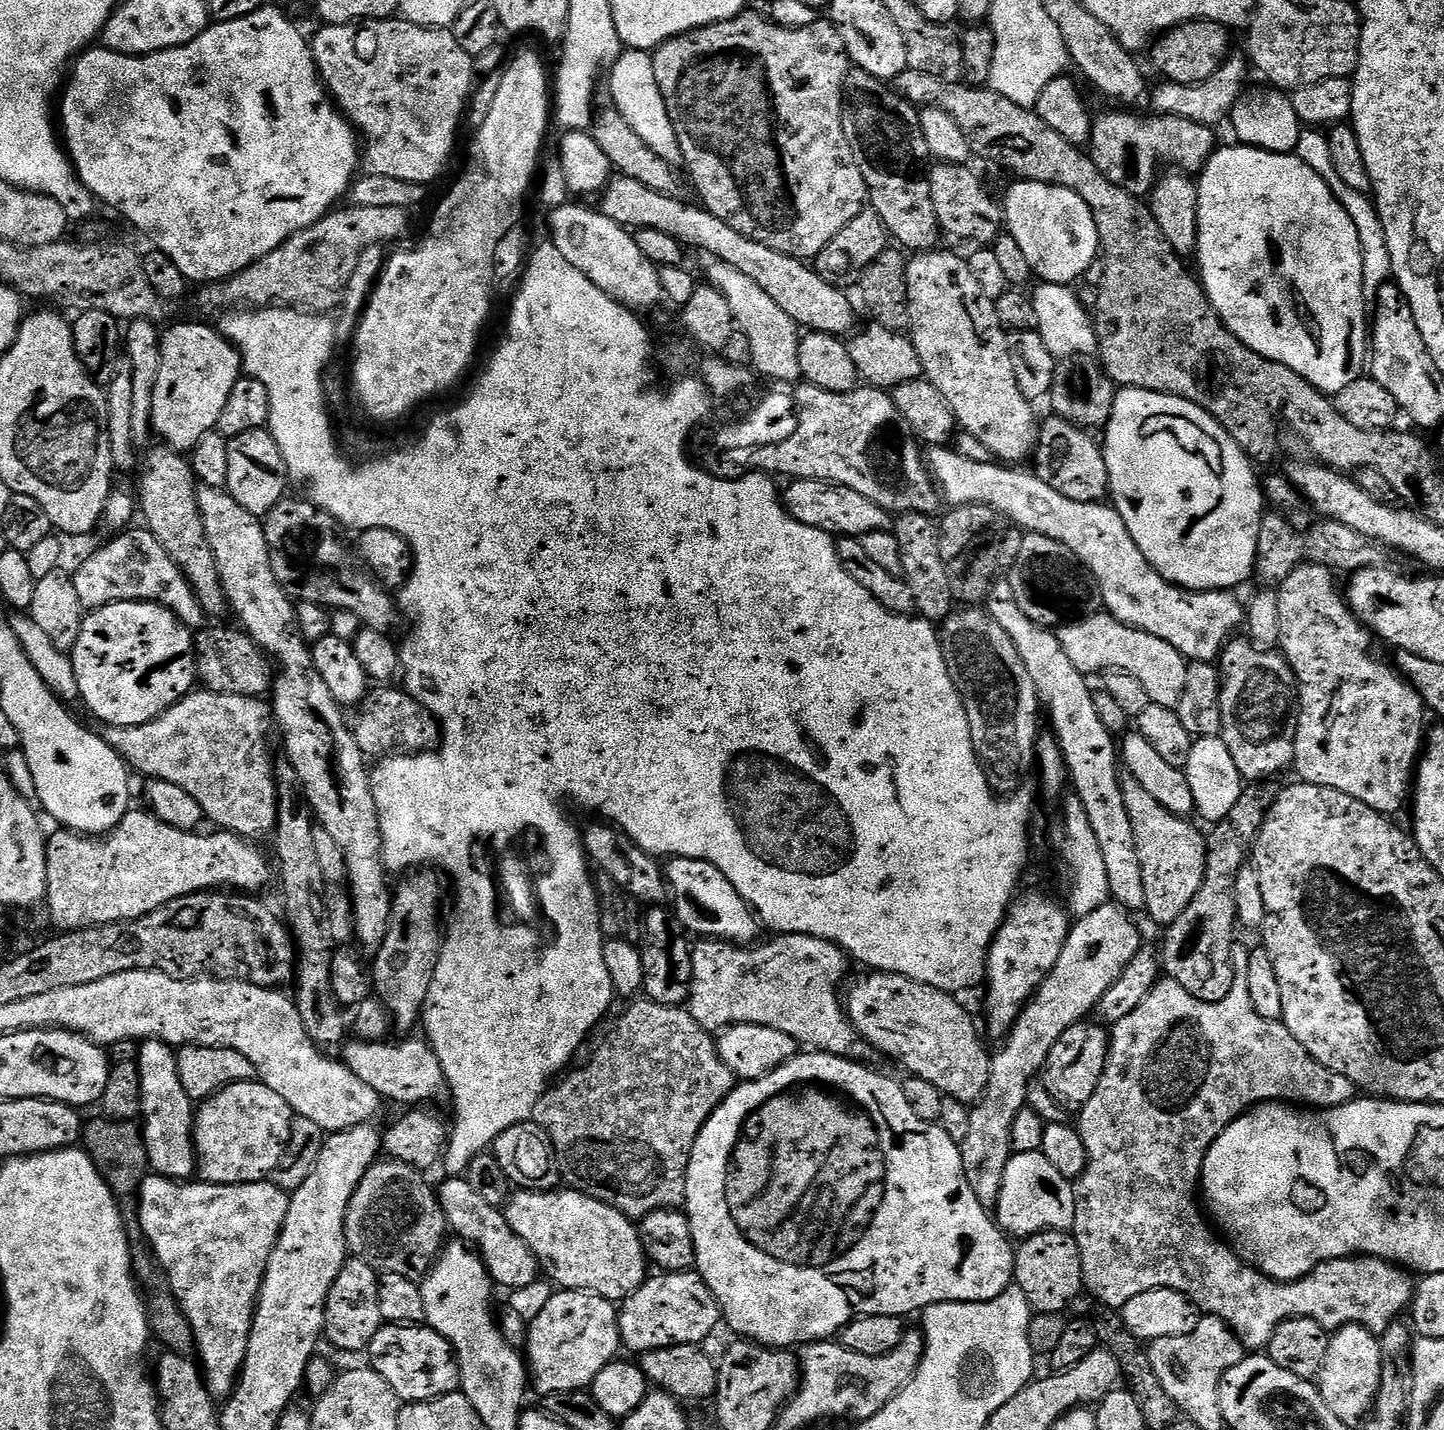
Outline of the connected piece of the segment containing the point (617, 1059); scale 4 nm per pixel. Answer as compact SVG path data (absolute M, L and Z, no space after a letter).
M647 998L637 999L628 1005L630 1006L621 1014L616 1029L605 1038L604 1045L593 1054L588 1068L580 1068L577 1072L569 1071L563 1079L556 1082L561 1082L561 1084L553 1083L548 1091L542 1094L542 1098L536 1104L534 1120L542 1130L546 1130L548 1141L552 1144L552 1151L556 1158L556 1166L560 1169L563 1183L569 1189L585 1192L587 1196L598 1202L606 1202L606 1206L614 1206L614 1210L618 1210L629 1220L639 1222L643 1216L654 1210L679 1209L683 1205L686 1194L686 1174L688 1173L690 1154L694 1150L694 1142L698 1138L702 1126L712 1117L716 1107L732 1093L732 1089L736 1087L738 1081L736 1075L720 1061L715 1039L705 1028L700 1028L698 1022L694 1022L687 1007L662 1006Z

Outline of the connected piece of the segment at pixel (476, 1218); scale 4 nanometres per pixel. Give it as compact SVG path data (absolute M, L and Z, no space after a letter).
M452 1174L438 1184L438 1199L444 1219L448 1221L449 1229L457 1232L463 1243L471 1246L484 1261L488 1276L493 1285L504 1288L528 1288L536 1280L536 1275L541 1275L542 1265L536 1255L514 1234L510 1222L504 1217L503 1211L490 1202L485 1202L475 1190L470 1187L470 1182L463 1175Z

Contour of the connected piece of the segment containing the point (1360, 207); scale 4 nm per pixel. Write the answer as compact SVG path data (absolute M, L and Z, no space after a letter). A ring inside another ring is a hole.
M1320 130L1301 131L1298 138L1295 157L1297 160L1306 162L1314 174L1318 174L1326 182L1328 190L1334 194L1338 202L1342 202L1342 210L1350 214L1354 226L1358 229L1358 242L1362 242L1362 282L1364 283L1365 297L1372 298L1372 295L1383 286L1384 283L1393 279L1392 259L1390 258L1390 246L1386 246L1386 230L1382 230L1380 215L1375 203L1365 193L1354 190L1347 182L1342 182L1341 176L1334 171L1334 162L1330 158L1330 146L1327 135Z

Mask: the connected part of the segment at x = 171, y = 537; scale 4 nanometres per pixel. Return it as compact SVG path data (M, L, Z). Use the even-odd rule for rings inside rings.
M157 443L157 448L147 449L148 457L143 457L144 477L140 480L138 491L138 512L149 532L162 542L166 554L174 558L174 562L182 570L184 577L190 582L198 602L202 602L205 617L220 616L226 612L226 601L222 582L218 574L218 566L214 562L214 550L210 550L210 542L206 542L206 530L202 526L202 518L196 501L198 481L192 474L192 466L187 455L175 452L169 444Z

